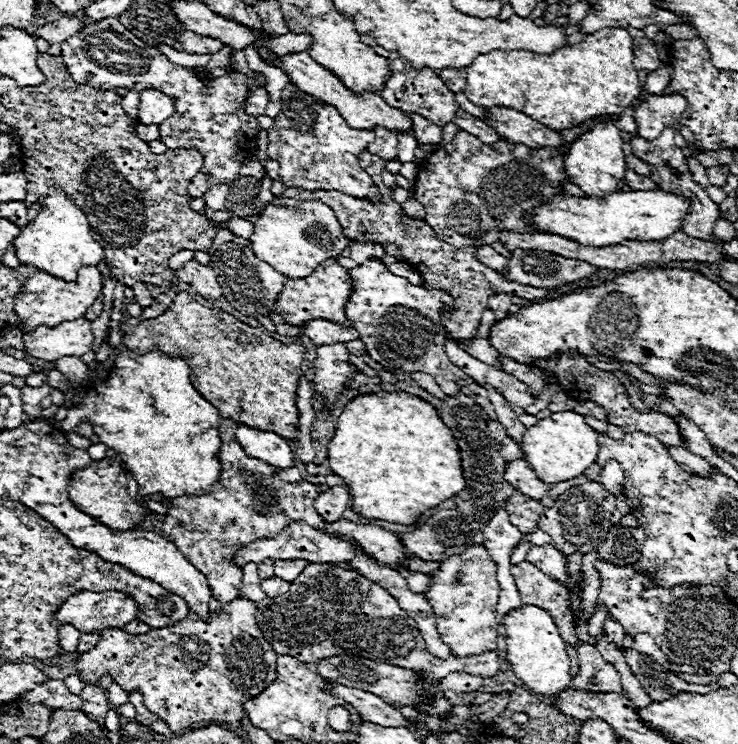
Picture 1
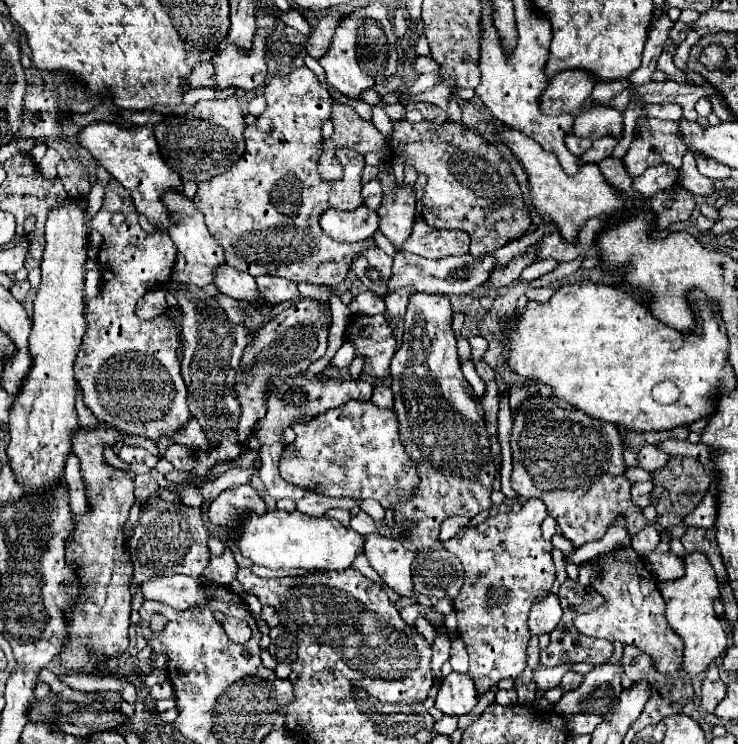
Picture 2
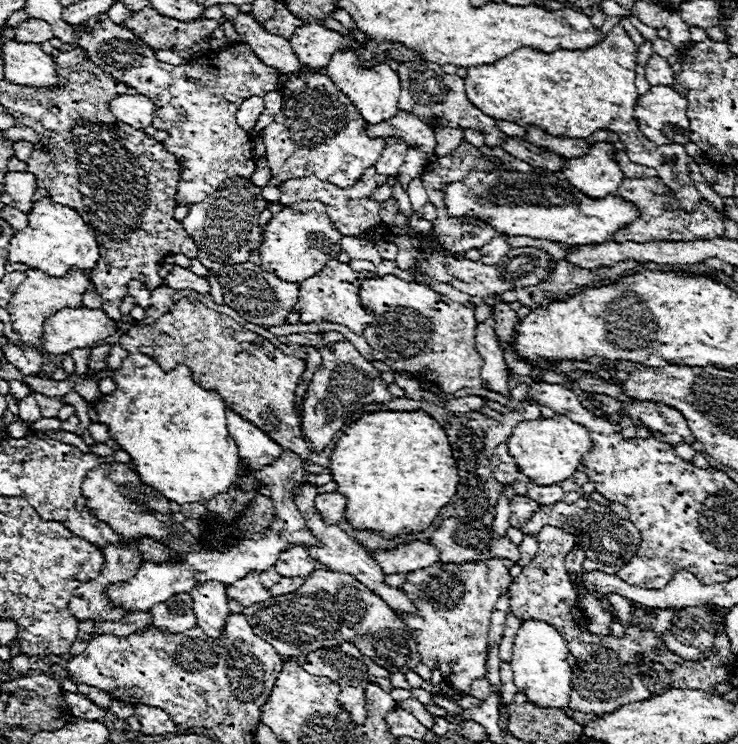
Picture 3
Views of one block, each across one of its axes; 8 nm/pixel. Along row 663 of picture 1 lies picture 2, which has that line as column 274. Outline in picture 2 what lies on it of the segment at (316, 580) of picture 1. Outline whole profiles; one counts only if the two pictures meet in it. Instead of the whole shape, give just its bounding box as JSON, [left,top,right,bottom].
[254,374,372,500]

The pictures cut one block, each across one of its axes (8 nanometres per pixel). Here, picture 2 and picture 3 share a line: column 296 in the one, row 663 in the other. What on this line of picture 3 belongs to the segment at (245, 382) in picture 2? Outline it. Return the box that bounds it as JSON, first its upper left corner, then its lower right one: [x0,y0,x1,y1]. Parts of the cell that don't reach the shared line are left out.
[302,642,392,722]

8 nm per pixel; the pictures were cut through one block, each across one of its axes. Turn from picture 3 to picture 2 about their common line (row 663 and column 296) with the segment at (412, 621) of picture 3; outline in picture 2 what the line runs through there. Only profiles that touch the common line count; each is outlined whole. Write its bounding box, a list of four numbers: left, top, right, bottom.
[280,400,418,506]

